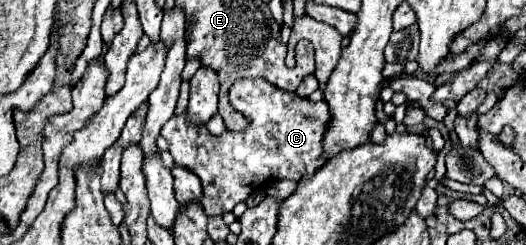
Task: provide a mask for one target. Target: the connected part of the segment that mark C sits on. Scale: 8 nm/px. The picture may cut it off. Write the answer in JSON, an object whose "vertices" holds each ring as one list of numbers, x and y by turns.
{"vertices":[[235,80,235,84,229,90,229,100,231,104,243,112,249,120,251,126,243,132,223,132,221,136,213,136,205,128,193,128,187,124,185,114,183,116,173,116,169,124,161,128,161,136,167,138,169,150,177,162,177,166,193,170,193,174,199,176,201,186,203,186,203,198,201,206,207,216,221,216,225,212,231,212,235,204,243,202,249,198,253,190,257,190,261,184,269,180,295,180,299,182,303,176,315,174,323,164,323,132,325,132,325,122,329,122,329,108,325,100,321,102,309,102,307,98,299,98,293,92,283,92,269,84,267,80]]}

